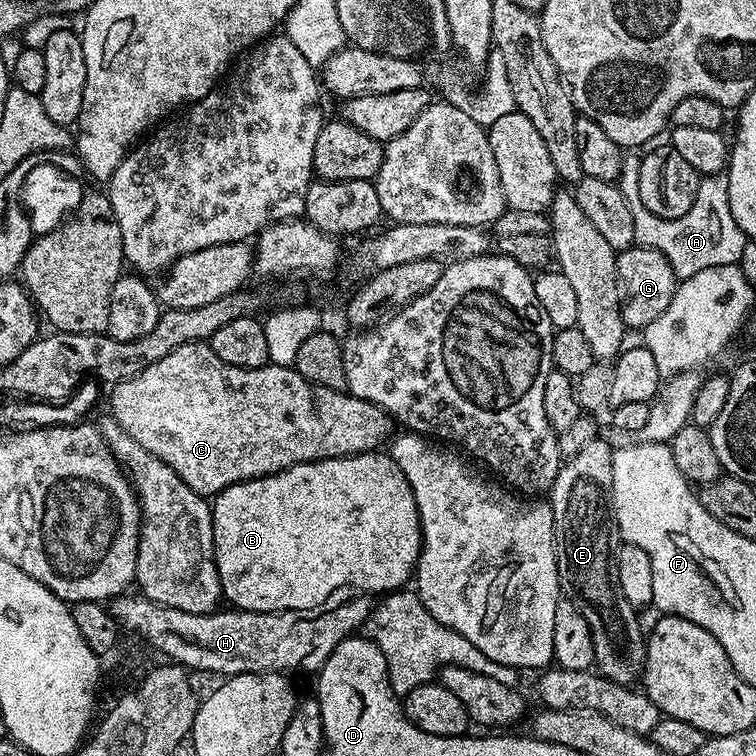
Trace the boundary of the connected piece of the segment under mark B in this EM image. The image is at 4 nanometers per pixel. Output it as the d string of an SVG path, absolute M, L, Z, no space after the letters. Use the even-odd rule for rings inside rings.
M373 450L370 452L360 452L356 456L351 458L345 458L343 456L335 456L329 460L311 460L305 464L295 464L289 468L284 468L280 472L272 472L269 476L263 477L259 480L244 480L241 484L231 484L230 487L222 489L217 492L214 499L211 501L212 520L213 520L213 558L216 561L218 578L221 580L221 590L223 592L223 599L229 600L229 605L232 605L235 609L241 612L286 612L289 608L294 610L310 610L314 606L318 606L322 602L326 602L330 598L330 594L334 590L339 588L358 588L361 592L367 592L369 594L387 594L394 592L405 587L404 584L413 579L416 571L416 563L420 557L420 545L422 543L420 539L420 515L418 514L418 506L416 505L416 499L414 494L410 490L410 482L406 482L406 474L402 474L402 470L393 462L391 455L385 454L383 451Z

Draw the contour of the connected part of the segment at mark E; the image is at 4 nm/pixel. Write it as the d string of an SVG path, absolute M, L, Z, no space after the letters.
M597 438L582 446L578 454L567 457L561 463L560 472L550 489L550 503L554 530L556 531L556 565L563 599L568 600L586 618L594 646L594 668L610 682L635 685L644 675L644 649L646 636L640 633L636 621L637 609L626 602L622 586L618 586L618 550L621 546L620 531L616 529L616 515L612 509L612 454L613 445Z

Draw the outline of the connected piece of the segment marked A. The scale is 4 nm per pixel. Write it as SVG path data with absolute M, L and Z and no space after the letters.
M727 175L703 177L698 186L695 207L686 210L686 214L678 218L667 220L658 214L650 214L650 210L644 206L640 208L640 216L644 216L644 220L640 220L640 228L634 228L636 244L664 254L677 281L690 278L702 270L710 270L710 266L739 264L742 258L746 237L738 222L734 222L734 214L730 214Z

